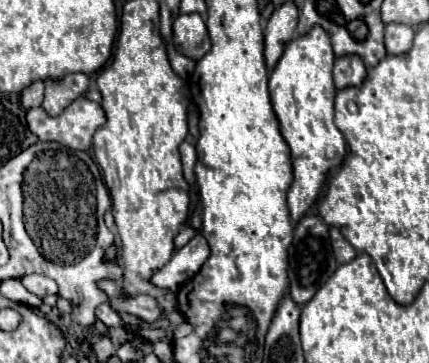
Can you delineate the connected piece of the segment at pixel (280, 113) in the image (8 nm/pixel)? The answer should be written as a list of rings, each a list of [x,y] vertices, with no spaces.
[[[315,26],[307,36],[299,36],[287,44],[281,60],[269,74],[271,104],[279,120],[281,136],[291,148],[295,180],[287,192],[287,202],[295,222],[299,222],[315,202],[329,170],[337,168],[347,154],[345,138],[333,122],[333,100],[337,94],[331,76],[333,62],[335,54],[329,42],[329,34],[325,34],[321,26]]]

